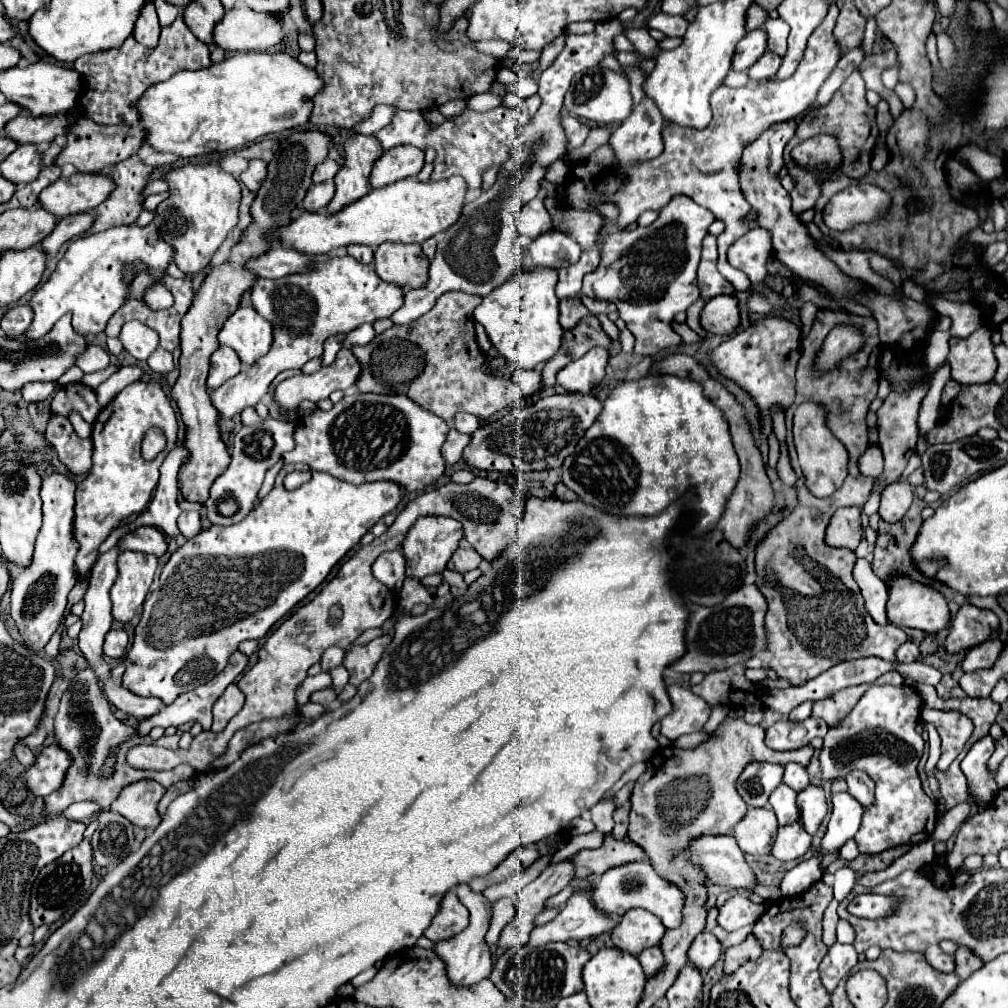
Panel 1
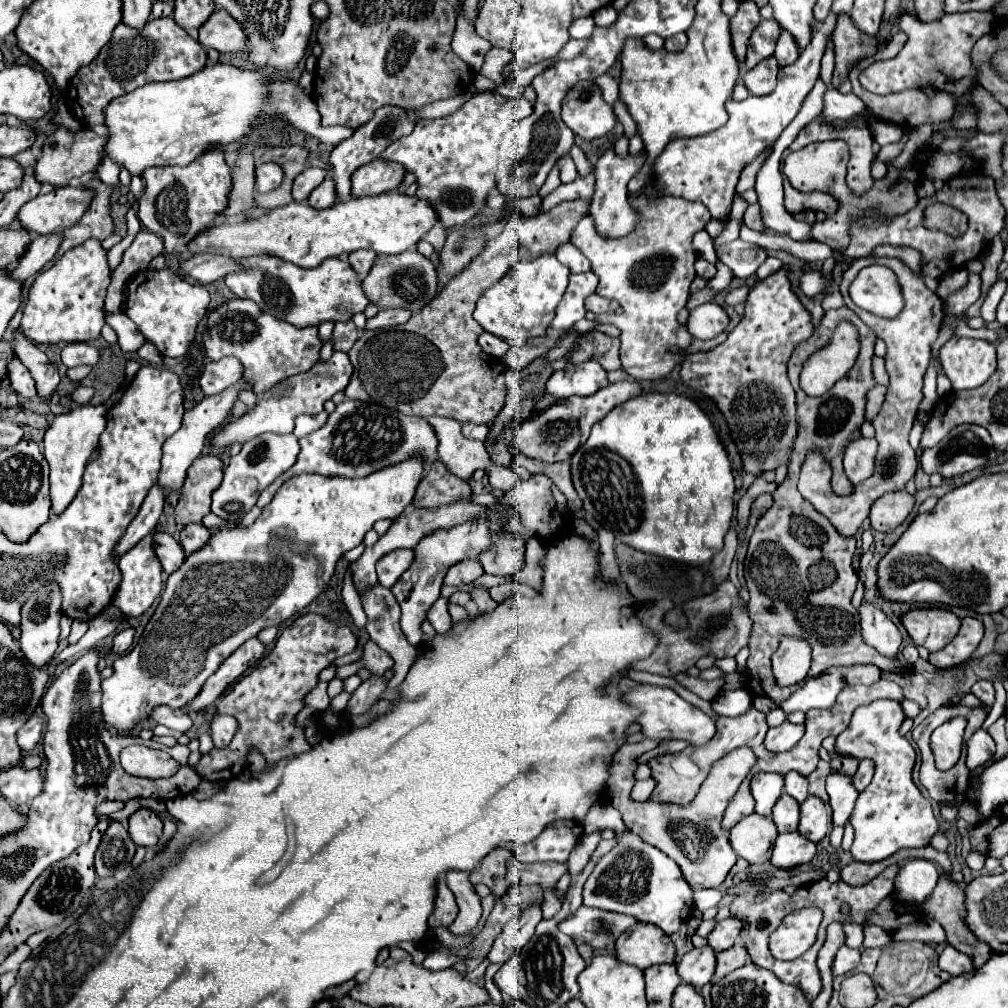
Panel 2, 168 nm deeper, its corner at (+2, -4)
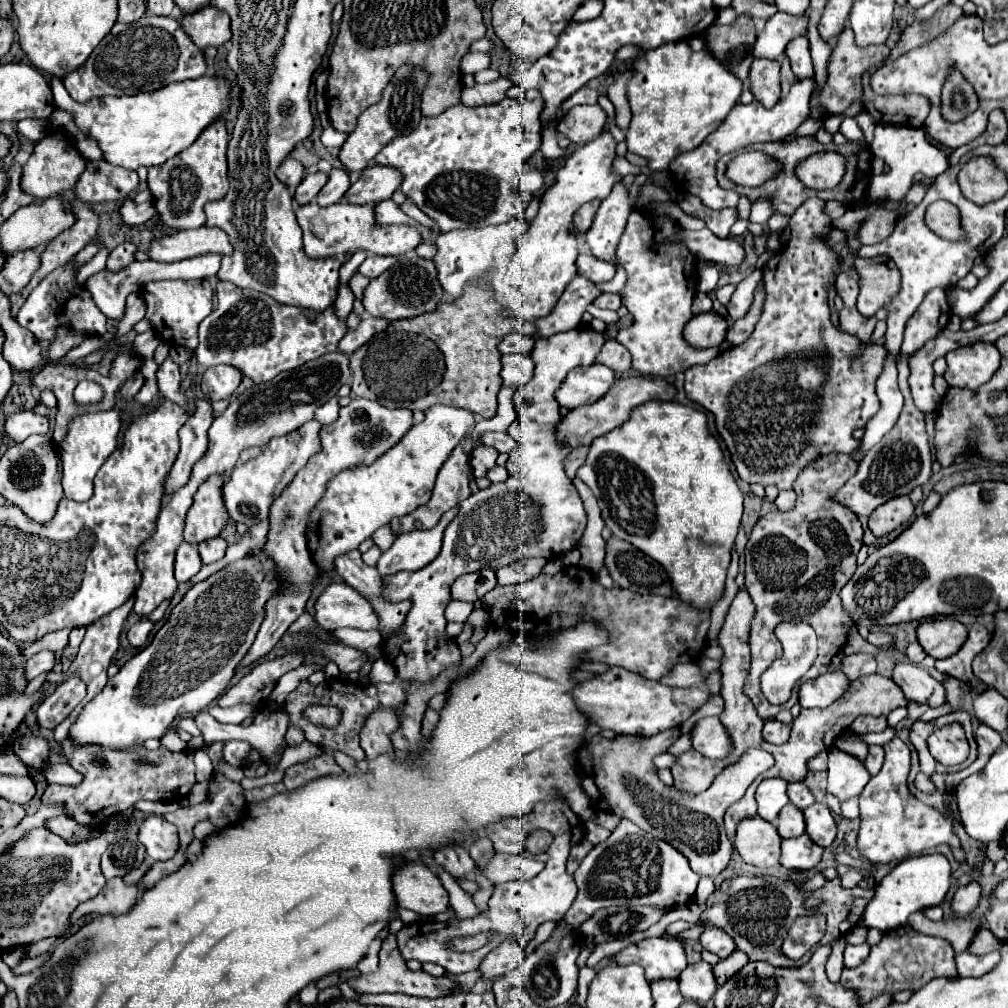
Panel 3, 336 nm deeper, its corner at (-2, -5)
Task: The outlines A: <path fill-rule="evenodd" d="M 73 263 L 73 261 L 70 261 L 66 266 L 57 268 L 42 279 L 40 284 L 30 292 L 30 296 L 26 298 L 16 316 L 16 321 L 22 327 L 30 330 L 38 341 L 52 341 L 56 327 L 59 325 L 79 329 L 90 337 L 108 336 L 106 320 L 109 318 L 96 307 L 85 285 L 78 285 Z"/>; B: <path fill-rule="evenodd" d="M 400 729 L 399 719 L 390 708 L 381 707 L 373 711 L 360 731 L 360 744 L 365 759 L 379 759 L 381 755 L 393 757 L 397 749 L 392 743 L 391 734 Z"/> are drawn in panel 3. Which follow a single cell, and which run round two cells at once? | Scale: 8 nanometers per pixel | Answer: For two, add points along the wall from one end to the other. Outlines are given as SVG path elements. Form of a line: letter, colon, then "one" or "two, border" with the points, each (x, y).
A: one
B: one

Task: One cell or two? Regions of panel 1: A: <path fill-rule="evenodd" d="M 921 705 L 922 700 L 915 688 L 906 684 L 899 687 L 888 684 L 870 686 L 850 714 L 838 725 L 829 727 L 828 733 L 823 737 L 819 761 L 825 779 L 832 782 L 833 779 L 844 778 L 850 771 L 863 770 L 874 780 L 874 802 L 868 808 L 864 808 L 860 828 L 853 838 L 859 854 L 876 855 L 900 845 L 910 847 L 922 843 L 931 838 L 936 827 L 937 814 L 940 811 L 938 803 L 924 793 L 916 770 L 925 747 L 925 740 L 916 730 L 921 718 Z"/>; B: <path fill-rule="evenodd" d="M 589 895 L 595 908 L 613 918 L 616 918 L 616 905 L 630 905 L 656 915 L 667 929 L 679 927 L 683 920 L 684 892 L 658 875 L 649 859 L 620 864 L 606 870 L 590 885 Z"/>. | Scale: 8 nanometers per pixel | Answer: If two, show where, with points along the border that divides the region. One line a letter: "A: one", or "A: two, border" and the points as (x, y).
A: one
B: one

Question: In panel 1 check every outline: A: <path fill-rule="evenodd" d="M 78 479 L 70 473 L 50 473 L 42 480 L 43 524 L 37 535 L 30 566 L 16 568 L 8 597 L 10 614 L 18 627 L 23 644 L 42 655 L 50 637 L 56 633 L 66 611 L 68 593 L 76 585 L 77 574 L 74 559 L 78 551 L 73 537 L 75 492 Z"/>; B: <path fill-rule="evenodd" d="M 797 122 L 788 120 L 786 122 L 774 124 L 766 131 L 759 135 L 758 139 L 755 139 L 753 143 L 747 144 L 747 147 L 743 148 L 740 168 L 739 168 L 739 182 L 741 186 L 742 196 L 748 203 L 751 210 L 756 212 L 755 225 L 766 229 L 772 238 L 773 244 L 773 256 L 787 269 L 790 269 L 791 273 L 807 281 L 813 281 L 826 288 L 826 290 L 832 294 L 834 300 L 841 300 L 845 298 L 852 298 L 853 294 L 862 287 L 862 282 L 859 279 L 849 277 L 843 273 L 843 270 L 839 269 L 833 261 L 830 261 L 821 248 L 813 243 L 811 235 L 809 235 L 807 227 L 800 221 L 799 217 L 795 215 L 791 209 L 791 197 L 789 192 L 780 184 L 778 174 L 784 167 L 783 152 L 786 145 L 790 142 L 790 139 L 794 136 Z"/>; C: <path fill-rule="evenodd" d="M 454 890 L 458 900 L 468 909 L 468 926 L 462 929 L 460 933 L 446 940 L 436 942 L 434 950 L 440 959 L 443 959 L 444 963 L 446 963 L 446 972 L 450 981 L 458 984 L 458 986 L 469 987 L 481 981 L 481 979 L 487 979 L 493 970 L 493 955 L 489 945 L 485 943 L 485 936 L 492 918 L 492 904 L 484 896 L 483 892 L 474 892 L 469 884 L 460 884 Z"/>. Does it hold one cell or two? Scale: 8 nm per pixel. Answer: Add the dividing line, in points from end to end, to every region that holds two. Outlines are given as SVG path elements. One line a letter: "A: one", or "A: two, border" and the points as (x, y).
A: one
B: one
C: one

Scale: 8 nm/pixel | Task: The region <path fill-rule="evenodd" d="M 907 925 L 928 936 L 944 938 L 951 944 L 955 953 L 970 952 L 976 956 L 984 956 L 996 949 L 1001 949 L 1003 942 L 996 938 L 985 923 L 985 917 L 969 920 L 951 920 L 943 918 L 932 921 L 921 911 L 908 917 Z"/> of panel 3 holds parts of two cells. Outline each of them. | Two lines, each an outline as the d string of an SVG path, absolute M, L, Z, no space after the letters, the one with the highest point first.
M921 911L912 913L908 917L907 925L928 936L944 938L951 944L955 953L961 954L968 951L972 940L975 939L976 933L980 928L986 926L985 917L970 918L969 920L951 920L943 918L937 921L932 921Z
M985 926L980 928L980 931L976 933L976 937L972 940L967 952L976 956L984 956L993 950L1001 949L1002 944L1003 942L996 938L996 936L988 930L988 927Z

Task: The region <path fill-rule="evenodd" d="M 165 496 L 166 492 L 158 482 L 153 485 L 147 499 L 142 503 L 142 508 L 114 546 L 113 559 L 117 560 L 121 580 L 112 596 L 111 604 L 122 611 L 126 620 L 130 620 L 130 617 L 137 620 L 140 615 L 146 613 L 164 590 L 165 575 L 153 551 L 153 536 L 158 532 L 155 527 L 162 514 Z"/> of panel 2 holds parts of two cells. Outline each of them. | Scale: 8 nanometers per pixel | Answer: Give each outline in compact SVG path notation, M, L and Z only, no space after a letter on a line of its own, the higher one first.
M158 482L151 487L147 499L142 503L142 508L132 522L129 523L122 537L116 542L113 550L113 559L119 560L122 555L130 551L134 545L155 530L157 521L162 514L166 492Z
M156 529L151 531L148 536L141 539L130 551L117 560L121 580L116 588L116 593L112 596L111 604L122 611L126 620L130 620L130 617L137 620L140 615L146 613L158 596L161 596L161 591L164 590L165 575L160 561L153 551L153 536L157 532Z

